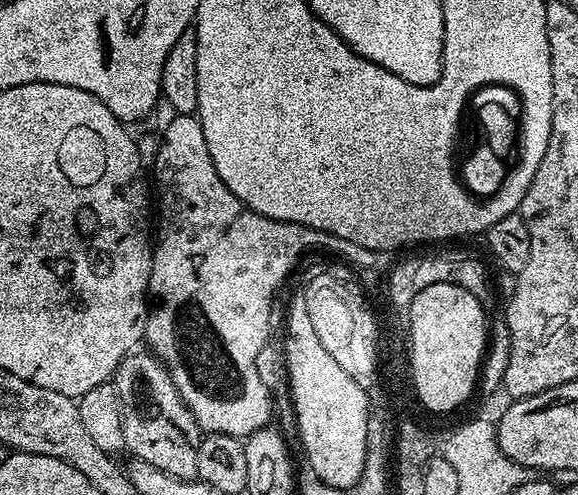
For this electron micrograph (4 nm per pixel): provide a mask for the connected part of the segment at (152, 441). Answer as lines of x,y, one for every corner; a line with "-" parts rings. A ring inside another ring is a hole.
136,350
119,362
113,382
121,409
124,448
128,452
131,450
130,454
134,458
144,459
157,470
169,473
173,477
196,478
196,444
193,439
191,443
186,429
183,428
194,428
195,418
191,416
191,410
177,393
163,363
146,350

